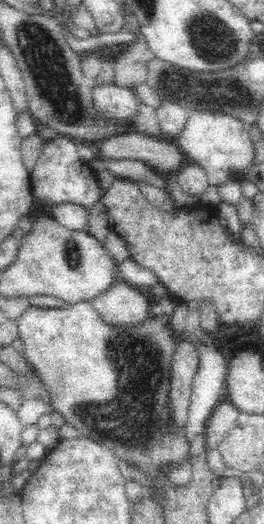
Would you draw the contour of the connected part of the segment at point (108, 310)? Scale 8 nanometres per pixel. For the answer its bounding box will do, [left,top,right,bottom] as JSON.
[90,269,150,324]

